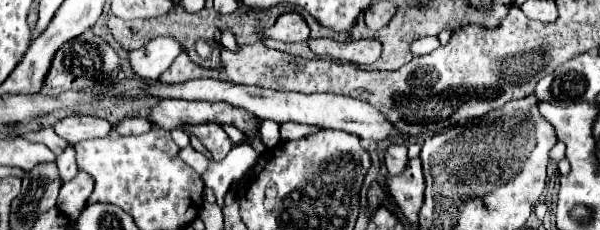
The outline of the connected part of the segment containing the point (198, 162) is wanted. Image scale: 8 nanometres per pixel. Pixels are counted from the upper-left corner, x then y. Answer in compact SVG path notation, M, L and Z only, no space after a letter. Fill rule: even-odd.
M185 147L185 149L181 149L179 157L181 157L189 167L193 167L199 175L203 175L203 173L207 171L207 167L209 167L209 159L207 159L203 153L195 151L193 147Z

